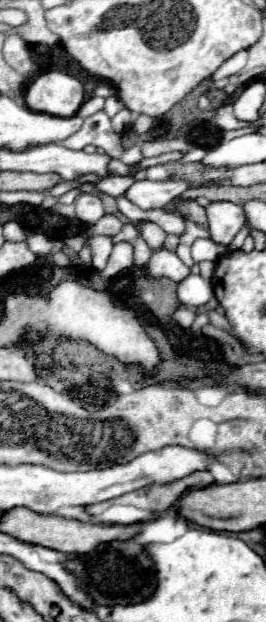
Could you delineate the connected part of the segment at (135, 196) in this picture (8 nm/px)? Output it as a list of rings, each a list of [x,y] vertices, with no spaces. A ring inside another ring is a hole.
[[[136,181],[124,197],[130,199],[140,209],[164,209],[172,199],[180,197],[184,191],[194,187],[216,187],[222,185],[222,181],[202,181],[202,183],[190,183],[190,181]]]

